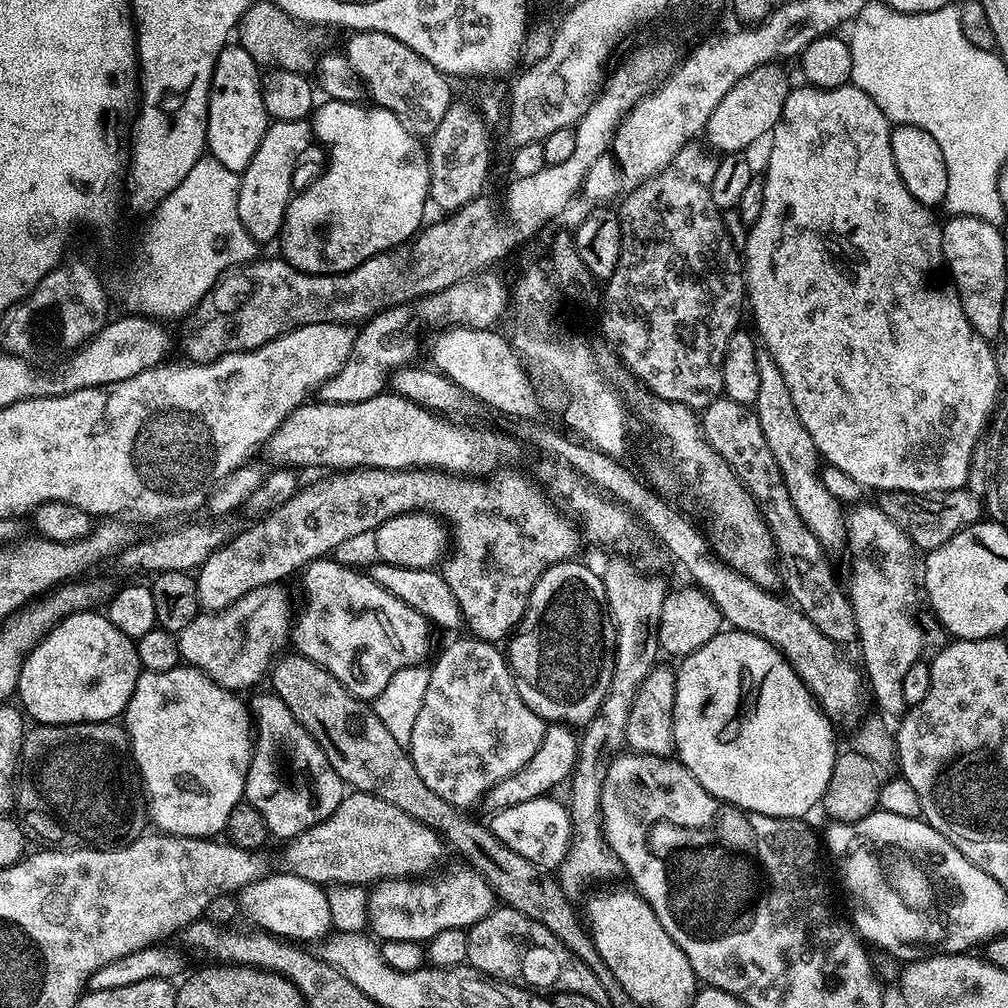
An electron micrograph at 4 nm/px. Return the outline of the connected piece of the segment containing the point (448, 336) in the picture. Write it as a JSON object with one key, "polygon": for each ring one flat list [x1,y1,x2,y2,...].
{"polygon":[[448,326,442,331,445,332,438,333,432,344,430,364,433,369,452,379,493,413,507,417,526,416,533,411,531,408,536,404,533,377,526,371,520,354,512,347,507,335,499,336,496,330,461,326]]}

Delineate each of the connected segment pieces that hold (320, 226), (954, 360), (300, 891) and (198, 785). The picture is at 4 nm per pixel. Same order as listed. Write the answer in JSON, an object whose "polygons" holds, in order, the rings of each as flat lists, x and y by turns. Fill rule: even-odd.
{"polygons":[[[328,98,325,101,314,112,314,136,328,147,328,169,301,196,293,195,278,245,284,251,283,259,298,271,315,276,339,276,378,254,407,245,421,231,425,223,424,207,430,204,428,187,432,178,425,141,415,136,390,110,351,100]],[[851,83,844,84,841,88,814,88,803,86,804,88,793,87,788,93,786,102,782,106,782,114,776,127,770,133,772,145,768,148,768,169,762,173,764,181,764,201,762,202,762,214,758,214,758,222,754,222,747,229,748,241,742,244,742,263,744,266,744,279,746,281,746,302,752,308,752,318,756,322,756,328,760,331,760,336,764,339,763,347,772,355,774,362,778,362,778,370,782,370,782,378,786,378,786,387,790,389,790,398,794,402,794,410,798,410,798,418,802,418,802,426,806,426,806,431,810,433,810,438,814,438,814,446,817,453,827,463,838,466,845,474,850,474,854,482,858,482,861,489,877,488,877,493,885,494,889,492,907,493,921,498,932,498,937,494,955,492,963,489,968,480,968,475,972,472,972,455,976,452,976,443,980,440,980,435,984,432,984,427,988,424,988,419,993,419,998,408,998,401,1002,395,1002,381,998,374,996,365,996,354,993,345,984,337,978,335,972,323,966,316,966,310,960,301,960,295,956,293,955,284,946,279,946,265,944,263,944,251,942,250,941,221,936,221,936,216,931,207,926,204,919,204,906,190,902,178,898,174,898,166,894,166,894,154,890,150,890,138,892,137,893,125,886,118,886,114,879,104,870,98,870,94,863,92,861,88,853,86]],[[287,870,281,872,281,876,270,874,258,883,240,889,238,903,243,915,248,915,255,927,292,942,323,941,333,931,329,893,306,878,298,878]],[[181,666,165,672,141,671,134,694,130,698,127,708,122,713,122,724,128,734,128,742,132,749,132,762,138,773,142,785,143,795,146,797,146,812,157,824,159,831,166,836,199,836,201,838,216,838,228,827,228,819,234,810,244,800,244,783,248,777,248,767,252,761,252,745,254,743,254,722,250,717,247,703,239,700,235,691,215,684,205,672,196,668]]]}

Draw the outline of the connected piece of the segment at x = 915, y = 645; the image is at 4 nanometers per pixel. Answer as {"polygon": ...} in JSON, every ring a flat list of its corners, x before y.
{"polygon":[[875,503,863,504,853,507,846,516,846,591,854,610,858,649,864,655,862,668,871,697,873,694,877,706,886,715,900,718,906,711,902,681,910,666,925,655,924,628,916,617,916,603,922,600,918,587,918,552,912,539,881,508]]}

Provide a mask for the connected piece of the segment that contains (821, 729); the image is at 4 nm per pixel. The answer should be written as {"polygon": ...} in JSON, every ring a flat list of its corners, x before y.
{"polygon":[[721,630,706,646,683,657,679,664,680,668,675,669,674,698,674,752,679,763,723,803,778,818,807,817,807,812,823,801,838,747,832,721,820,711,788,659,770,642,754,634]]}

